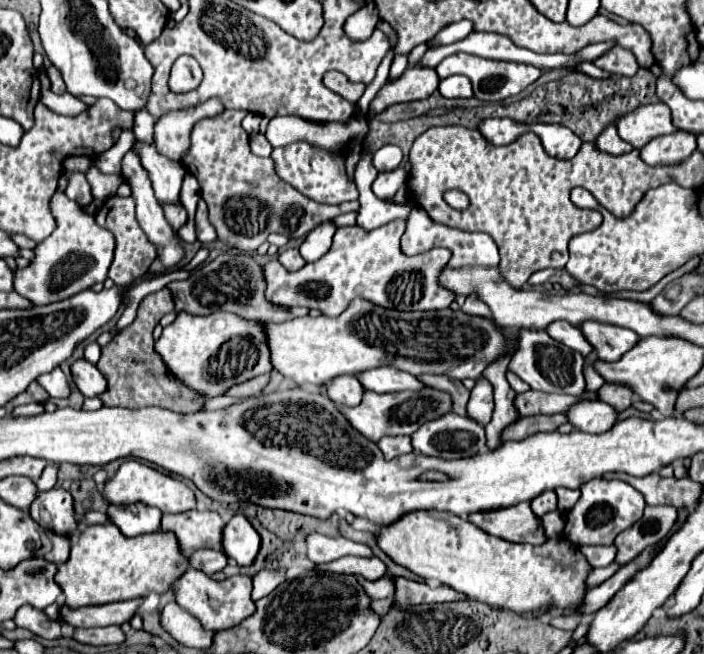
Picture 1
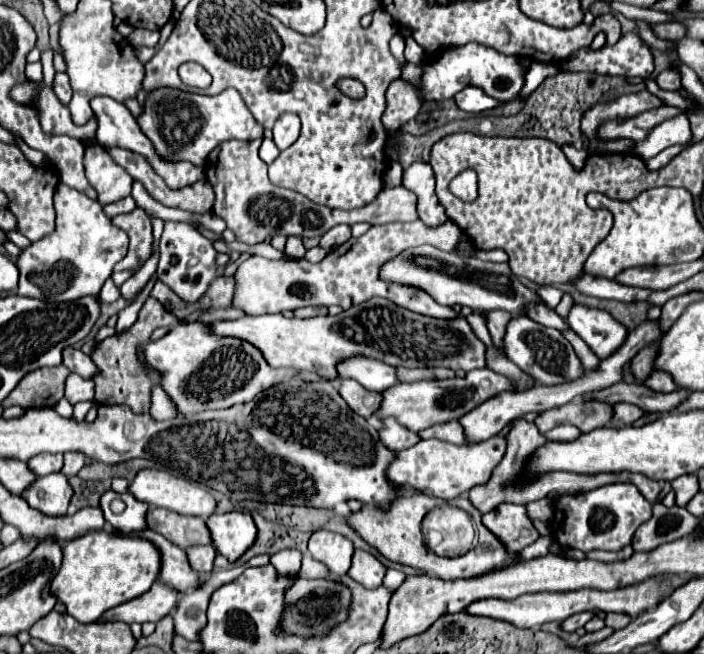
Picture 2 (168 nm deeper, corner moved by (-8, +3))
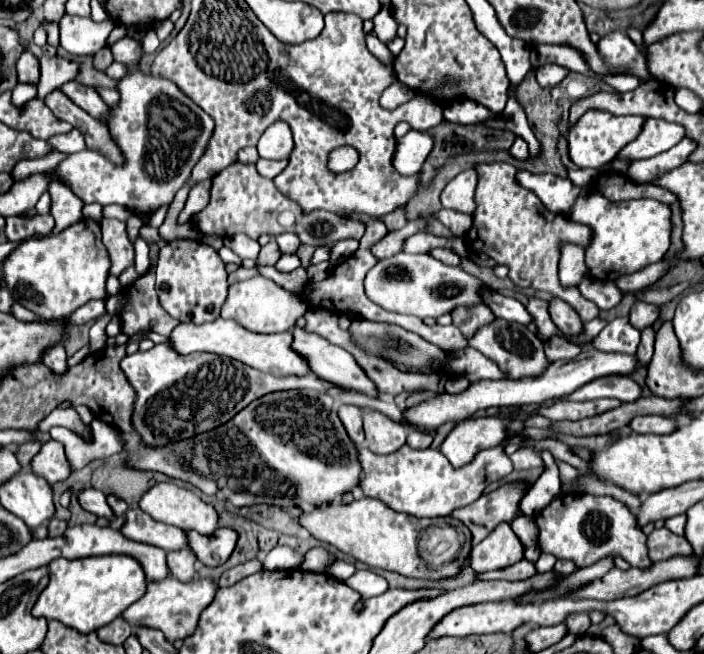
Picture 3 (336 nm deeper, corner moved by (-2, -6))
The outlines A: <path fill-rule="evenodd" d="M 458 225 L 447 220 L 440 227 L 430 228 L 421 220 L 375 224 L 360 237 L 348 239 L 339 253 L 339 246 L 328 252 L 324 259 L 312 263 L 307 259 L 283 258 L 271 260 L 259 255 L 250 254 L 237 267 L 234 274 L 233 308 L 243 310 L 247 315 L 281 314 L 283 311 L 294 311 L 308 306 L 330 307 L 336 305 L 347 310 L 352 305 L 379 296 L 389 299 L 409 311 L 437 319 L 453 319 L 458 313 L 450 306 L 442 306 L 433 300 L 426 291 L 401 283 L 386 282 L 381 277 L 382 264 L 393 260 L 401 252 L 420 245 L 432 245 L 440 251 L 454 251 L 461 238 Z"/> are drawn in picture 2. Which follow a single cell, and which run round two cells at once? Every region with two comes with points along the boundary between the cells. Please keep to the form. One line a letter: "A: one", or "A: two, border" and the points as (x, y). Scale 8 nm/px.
A: one

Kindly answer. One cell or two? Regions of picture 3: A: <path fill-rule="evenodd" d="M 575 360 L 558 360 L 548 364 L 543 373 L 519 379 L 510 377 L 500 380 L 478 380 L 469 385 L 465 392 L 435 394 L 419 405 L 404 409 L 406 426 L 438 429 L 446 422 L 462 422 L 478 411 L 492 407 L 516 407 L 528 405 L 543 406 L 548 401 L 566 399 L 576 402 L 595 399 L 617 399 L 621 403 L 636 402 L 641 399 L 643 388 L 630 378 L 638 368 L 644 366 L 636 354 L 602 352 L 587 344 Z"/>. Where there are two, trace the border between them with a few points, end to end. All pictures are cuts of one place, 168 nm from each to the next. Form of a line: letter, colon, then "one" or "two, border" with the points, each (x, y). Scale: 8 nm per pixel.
A: two, border (628, 377), (616, 374), (604, 375), (578, 387), (564, 398)

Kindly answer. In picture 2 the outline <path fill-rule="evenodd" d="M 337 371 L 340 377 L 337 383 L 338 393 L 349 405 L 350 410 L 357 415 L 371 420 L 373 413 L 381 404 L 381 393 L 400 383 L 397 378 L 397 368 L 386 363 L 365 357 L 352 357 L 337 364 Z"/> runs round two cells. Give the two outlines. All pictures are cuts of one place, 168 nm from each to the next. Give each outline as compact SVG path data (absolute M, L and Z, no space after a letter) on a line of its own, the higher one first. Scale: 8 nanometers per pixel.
M352 357L337 364L340 378L354 379L369 391L382 393L400 383L397 368L365 357Z
M340 378L337 383L338 393L357 415L371 420L373 413L381 404L381 393L369 391L354 379Z

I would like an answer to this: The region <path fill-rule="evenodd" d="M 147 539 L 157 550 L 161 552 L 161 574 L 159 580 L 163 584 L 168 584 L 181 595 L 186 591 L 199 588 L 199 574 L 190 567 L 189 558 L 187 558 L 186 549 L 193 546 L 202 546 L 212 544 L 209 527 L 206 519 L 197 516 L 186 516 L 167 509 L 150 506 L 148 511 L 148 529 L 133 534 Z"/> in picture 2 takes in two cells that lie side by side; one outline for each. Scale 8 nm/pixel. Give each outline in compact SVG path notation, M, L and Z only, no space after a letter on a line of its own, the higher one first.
M150 506L148 511L148 529L169 539L170 543L181 549L212 544L206 519L186 516L167 509Z
M145 529L133 535L147 539L161 552L161 574L158 581L168 584L181 595L190 589L199 588L199 574L190 567L186 550L170 543L169 539L152 529Z

